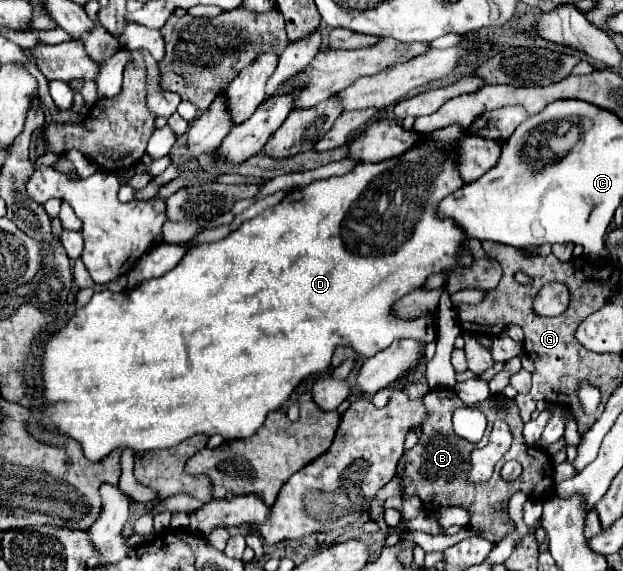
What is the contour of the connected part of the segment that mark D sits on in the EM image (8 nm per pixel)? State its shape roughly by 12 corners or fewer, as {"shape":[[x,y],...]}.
{"shape":[[444,127],[290,191],[46,343],[82,443],[244,439],[466,235]]}

